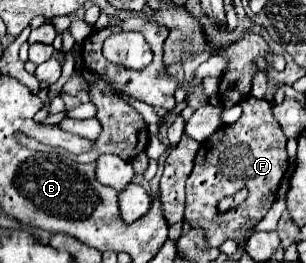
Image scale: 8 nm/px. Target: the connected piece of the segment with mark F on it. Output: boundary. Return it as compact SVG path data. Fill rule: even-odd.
M248 97L240 105L244 109L242 117L234 125L220 127L208 141L200 145L194 159L194 169L186 181L184 219L194 229L204 231L210 247L218 247L226 239L240 241L272 207L280 181L288 171L286 137L280 123L272 115L270 101ZM242 187L248 187L248 199L242 205L220 213L220 199L234 195Z

